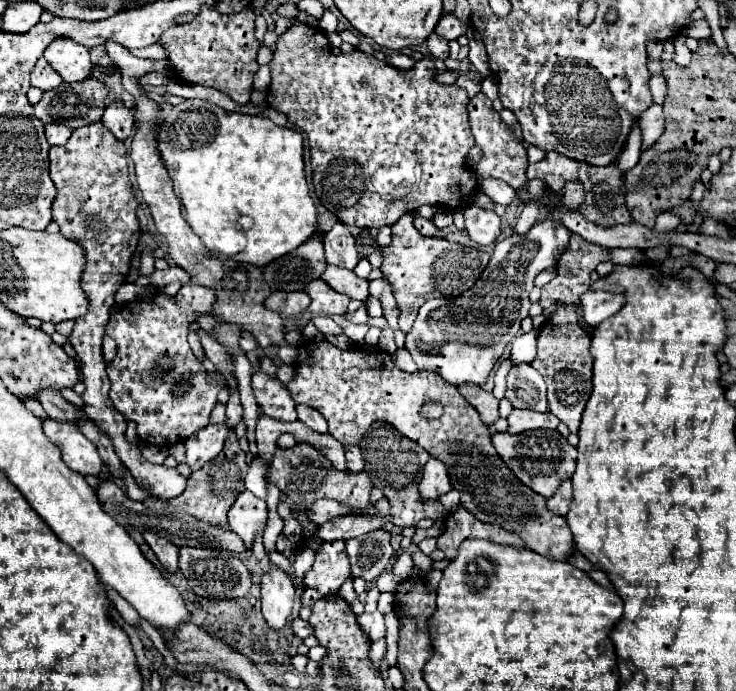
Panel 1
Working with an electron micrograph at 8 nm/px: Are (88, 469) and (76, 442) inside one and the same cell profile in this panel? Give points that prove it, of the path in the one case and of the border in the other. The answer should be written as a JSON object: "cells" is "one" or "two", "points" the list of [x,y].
{"cells":"one","points":[[79,463]]}

